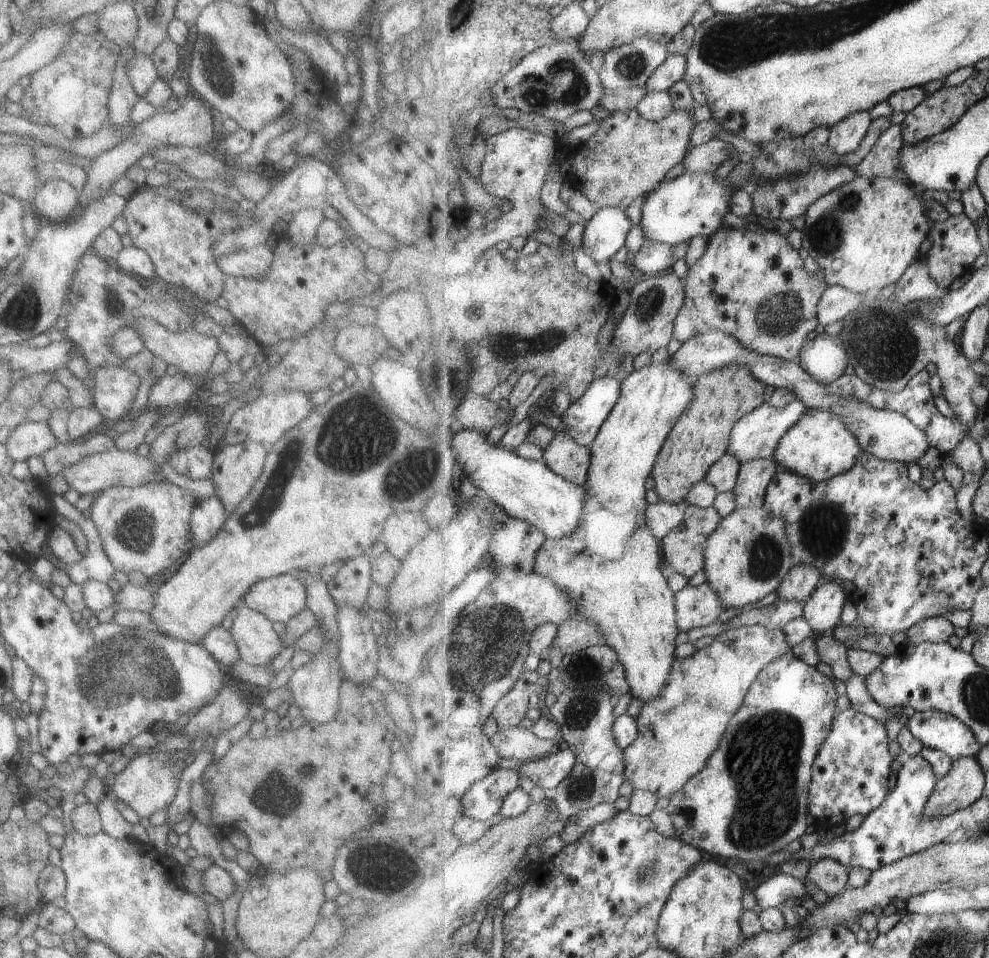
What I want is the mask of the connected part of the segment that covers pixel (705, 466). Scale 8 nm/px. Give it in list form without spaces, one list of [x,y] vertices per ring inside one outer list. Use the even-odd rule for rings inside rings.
[[[727,365],[699,377],[696,397],[669,434],[652,473],[660,501],[683,506],[689,492],[704,480],[729,450],[737,422],[765,403],[766,385],[759,382],[747,366]]]

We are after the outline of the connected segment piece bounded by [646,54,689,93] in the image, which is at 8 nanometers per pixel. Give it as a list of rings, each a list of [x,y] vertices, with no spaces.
[[[670,54],[669,58],[647,82],[647,93],[667,92],[679,80],[684,80],[687,72],[687,54]]]

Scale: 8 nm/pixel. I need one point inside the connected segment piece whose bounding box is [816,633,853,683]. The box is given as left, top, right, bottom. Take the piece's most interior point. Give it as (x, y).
(830, 651)

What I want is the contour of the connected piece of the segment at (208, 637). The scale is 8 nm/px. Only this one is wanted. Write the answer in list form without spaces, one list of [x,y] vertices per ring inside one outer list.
[[[220,624],[213,626],[212,630],[207,630],[207,634],[201,638],[200,646],[219,664],[231,666],[237,662],[237,650],[230,633]]]

